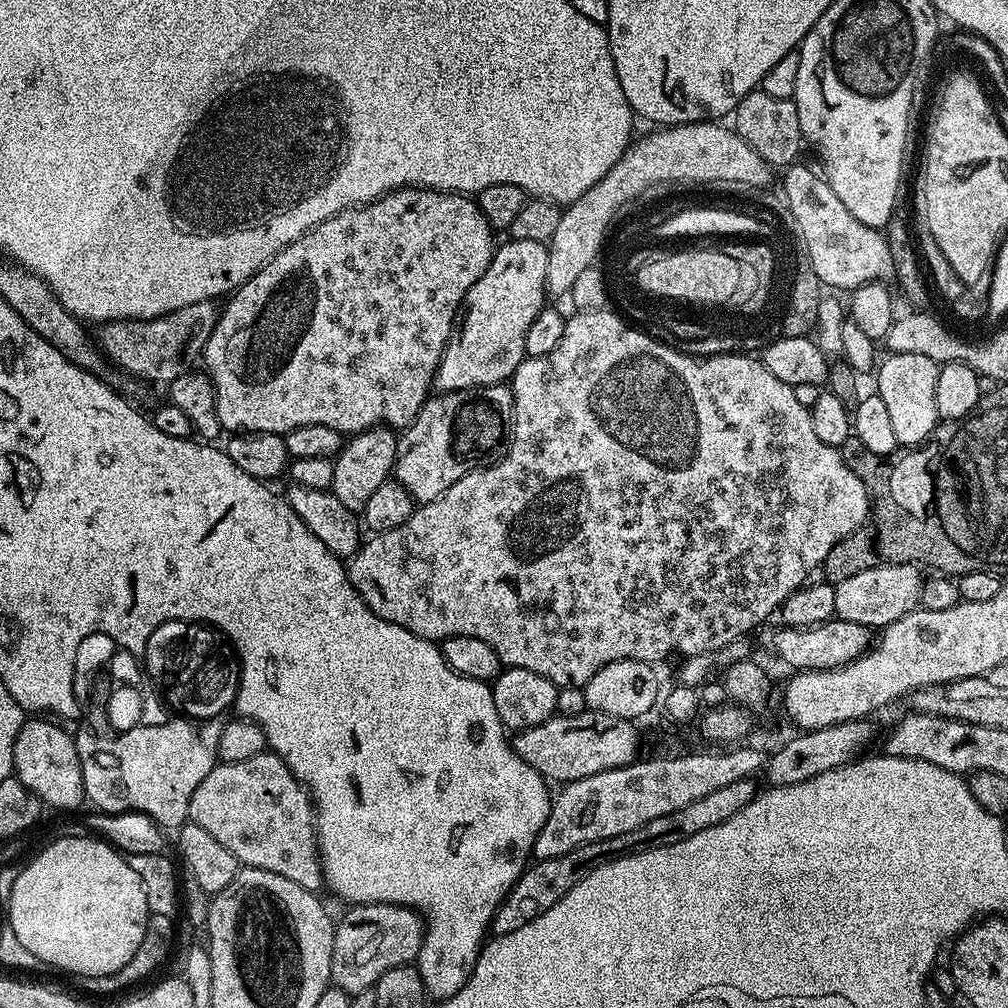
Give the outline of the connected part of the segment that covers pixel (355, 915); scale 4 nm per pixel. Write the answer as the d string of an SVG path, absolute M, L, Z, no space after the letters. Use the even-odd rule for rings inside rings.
M357 904L347 910L349 912L335 925L331 983L353 997L362 990L375 988L382 974L391 968L412 964L420 955L426 925L416 909L406 908L402 904Z

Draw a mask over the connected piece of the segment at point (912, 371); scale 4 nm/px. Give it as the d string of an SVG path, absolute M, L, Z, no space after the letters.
M893 352L885 355L879 361L875 369L876 376L875 395L882 398L882 403L886 406L886 411L890 413L890 422L892 423L894 434L898 438L900 446L919 446L931 436L935 430L940 415L938 414L938 405L934 402L934 389L938 387L938 374L940 365L934 362L934 358L925 358L922 354L898 354Z

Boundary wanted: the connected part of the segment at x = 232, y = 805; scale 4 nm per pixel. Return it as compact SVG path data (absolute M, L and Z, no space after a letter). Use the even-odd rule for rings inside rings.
M271 750L262 751L254 758L246 758L246 762L217 762L210 774L202 778L198 790L194 790L194 798L190 798L188 820L202 826L206 834L218 838L218 842L222 842L222 846L226 846L226 850L230 850L230 854L234 854L234 858L245 868L282 874L282 878L290 878L290 882L298 882L298 886L315 893L325 887L324 869L320 866L316 842L314 801L290 766L286 766L282 757Z

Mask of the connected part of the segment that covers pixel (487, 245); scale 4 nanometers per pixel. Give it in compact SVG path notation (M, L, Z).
M405 186L403 188L397 188L394 192L387 192L385 196L381 196L379 200L373 200L370 204L362 204L344 209L344 211L339 212L334 218L330 218L326 222L314 226L305 236L298 238L290 246L283 248L269 264L263 264L263 266L252 275L251 280L247 280L245 284L240 285L235 292L231 293L230 299L227 301L229 304L226 306L223 305L223 307L220 308L220 317L214 326L214 330L210 334L210 342L206 342L206 346L204 347L202 368L206 375L212 379L212 389L216 395L216 409L218 410L221 429L228 434L236 434L239 432L279 432L283 434L294 430L298 426L306 426L309 424L310 426L330 426L330 430L338 430L341 434L355 434L365 432L368 428L375 428L381 422L393 430L403 430L407 428L408 425L412 423L412 419L420 413L421 406L424 405L425 400L429 399L430 393L433 391L436 368L440 364L444 347L453 339L454 325L457 323L458 313L461 311L464 300L468 296L470 286L474 282L478 282L478 278L482 278L482 274L486 274L486 270L490 266L494 251L492 235L494 235L492 225L489 224L486 214L482 214L479 203L477 203L471 195L461 194L459 192L438 192L435 188Z

